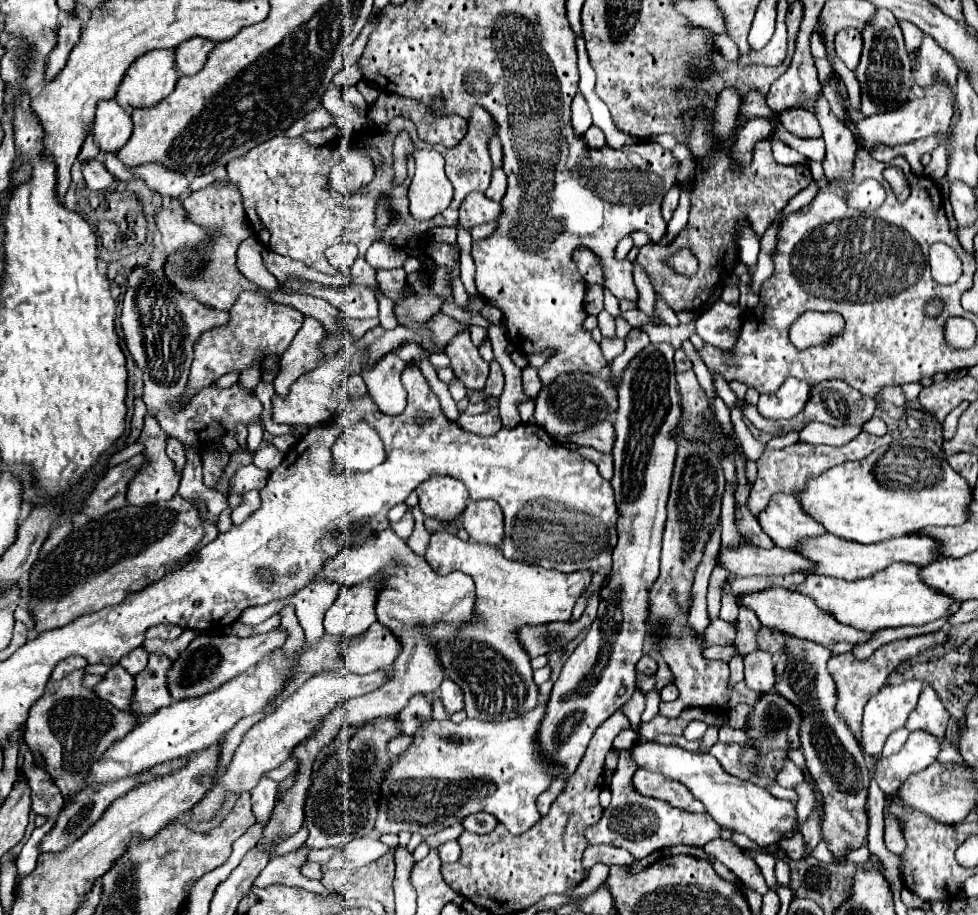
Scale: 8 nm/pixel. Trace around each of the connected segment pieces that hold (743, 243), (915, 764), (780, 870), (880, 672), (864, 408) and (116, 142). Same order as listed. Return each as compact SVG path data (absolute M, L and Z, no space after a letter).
M746 222L740 224L740 238L738 238L738 250L740 250L740 260L746 264L748 268L756 266L758 260L758 252L760 252L760 242L754 236L754 232L748 228Z
M912 732L898 754L880 758L876 766L876 782L882 792L892 794L904 780L908 780L908 776L912 776L912 772L922 772L928 764L934 764L938 754L940 740L936 740L936 736L930 736L928 732Z
M776 858L776 886L790 886L790 866L786 858Z
M940 630L936 634L924 634L924 636L916 636L916 638L906 638L906 640L896 640L890 644L880 646L868 660L856 660L852 654L840 654L840 656L832 656L830 664L828 664L828 672L832 672L832 678L836 680L836 692L838 692L838 704L836 704L836 712L840 712L840 716L844 716L844 720L848 720L848 728L852 728L852 734L860 740L860 716L864 710L864 704L874 696L874 692L878 692L882 686L886 686L890 674L904 662L904 660L912 660L914 656L918 656L920 652L928 650L928 648L936 648L942 646L950 640L948 632Z
M822 380L818 384L812 386L812 396L808 398L808 404L804 406L804 410L800 414L796 414L794 418L790 420L766 420L758 414L756 406L744 406L744 416L762 432L768 432L768 434L786 434L786 432L800 432L806 424L818 420L818 422L826 422L826 424L832 424L832 426L844 426L844 424L854 424L854 426L862 426L864 422L868 422L872 416L874 416L874 410L876 410L876 400L870 398L870 396L864 396L862 392L858 392L856 388L848 386L846 382L842 380Z
M104 100L96 106L92 122L92 134L104 152L118 152L132 134L130 114L116 104L116 100Z

